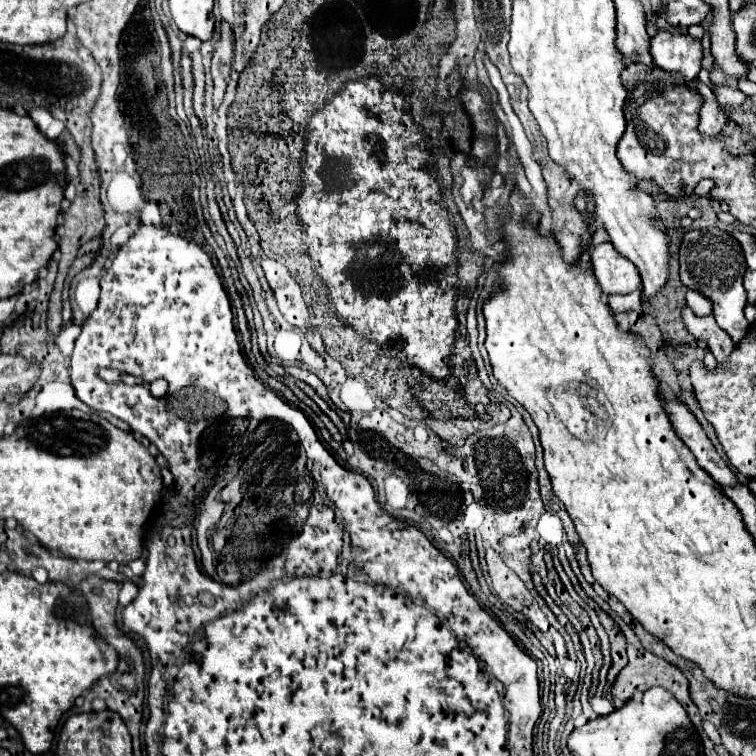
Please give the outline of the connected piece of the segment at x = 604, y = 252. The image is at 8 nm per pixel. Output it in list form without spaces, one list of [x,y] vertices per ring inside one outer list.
[[[600,243],[590,251],[594,275],[606,295],[632,293],[640,287],[640,273],[632,261],[616,253],[612,243]]]

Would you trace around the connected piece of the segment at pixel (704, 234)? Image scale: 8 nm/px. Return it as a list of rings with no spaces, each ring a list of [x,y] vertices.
[[[718,227],[694,229],[684,233],[680,245],[680,279],[688,289],[696,289],[698,293],[702,293],[712,301],[714,319],[732,337],[734,345],[738,345],[748,331],[748,321],[744,317],[746,289],[742,285],[742,277],[746,269],[748,267],[740,243],[730,233]]]

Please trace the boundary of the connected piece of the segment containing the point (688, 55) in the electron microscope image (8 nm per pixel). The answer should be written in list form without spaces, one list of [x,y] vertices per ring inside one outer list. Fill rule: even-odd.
[[[658,31],[650,41],[650,55],[656,67],[668,73],[680,73],[686,83],[694,81],[700,73],[702,45],[690,35]]]

